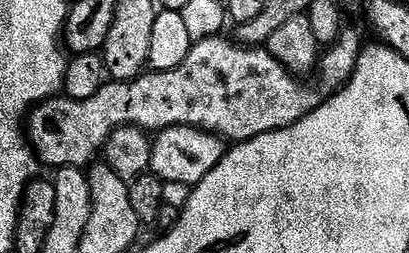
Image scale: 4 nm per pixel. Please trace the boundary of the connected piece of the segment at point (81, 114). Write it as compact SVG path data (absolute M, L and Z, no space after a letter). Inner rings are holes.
M225 38L204 39L195 43L187 53L187 61L173 71L143 73L138 79L130 79L127 83L106 82L99 93L95 93L95 97L87 97L87 101L54 97L37 104L27 116L30 147L36 151L38 160L44 166L46 163L52 169L85 169L104 152L105 143L120 127L137 127L146 133L166 131L169 127L197 127L236 145L263 133L290 127L323 102L323 95L313 87L304 87L301 84L304 82L291 74L267 49L246 47L232 38Z

